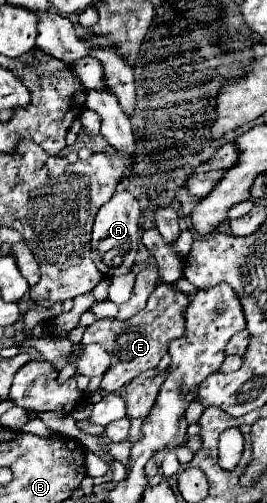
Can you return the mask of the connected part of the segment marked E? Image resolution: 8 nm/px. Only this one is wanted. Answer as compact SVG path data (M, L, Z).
M159 284L153 294L149 296L149 302L145 306L145 310L141 310L137 316L119 322L119 320L97 320L93 322L85 334L81 344L101 344L109 356L111 356L111 366L103 376L101 382L101 390L105 392L117 392L119 388L123 388L131 378L139 376L145 370L157 368L159 360L167 354L167 346L173 338L181 336L185 330L185 318L183 312L187 308L187 294L179 292L173 288L173 284Z

